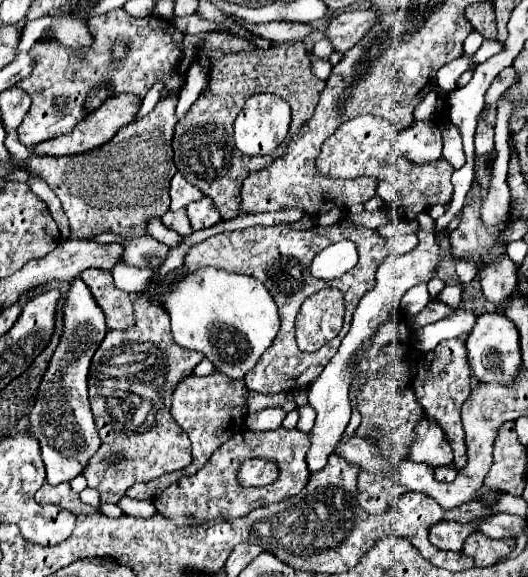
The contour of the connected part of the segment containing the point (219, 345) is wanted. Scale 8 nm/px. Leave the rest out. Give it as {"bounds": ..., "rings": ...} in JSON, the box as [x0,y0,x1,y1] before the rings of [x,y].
{"bounds":[110,258,280,380],"rings":[[[122,258],[110,270],[110,274],[116,288],[128,294],[156,296],[170,316],[174,342],[182,348],[202,352],[214,364],[214,368],[228,378],[242,380],[278,334],[280,318],[276,302],[264,284],[252,276],[206,266],[198,272],[184,272],[180,280],[174,280],[162,292],[156,292],[156,270],[152,268],[128,266]]]}

